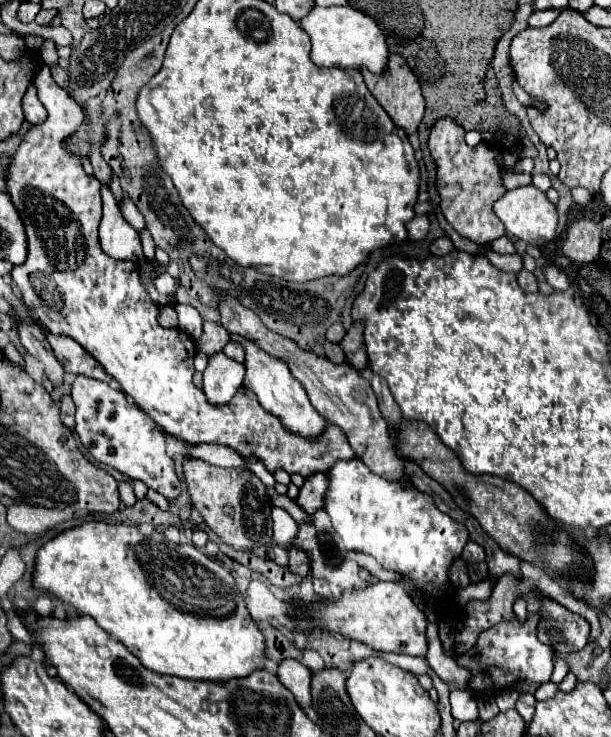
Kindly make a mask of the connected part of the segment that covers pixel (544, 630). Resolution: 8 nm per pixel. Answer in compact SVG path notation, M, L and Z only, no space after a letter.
M552 600L542 604L540 614L542 620L538 628L538 640L542 644L552 646L560 654L572 654L586 646L590 636L588 620Z

